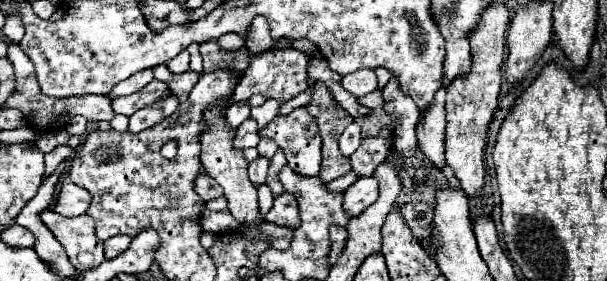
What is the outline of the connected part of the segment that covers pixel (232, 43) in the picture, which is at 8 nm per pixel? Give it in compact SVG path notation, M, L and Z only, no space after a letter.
M228 33L222 39L218 39L218 43L224 49L240 49L240 47L244 47L244 37L240 37L236 33Z

